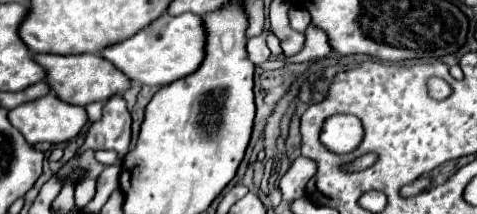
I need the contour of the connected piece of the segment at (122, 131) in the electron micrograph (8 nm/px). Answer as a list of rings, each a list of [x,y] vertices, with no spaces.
[[[112,95],[102,107],[102,119],[88,127],[86,149],[112,149],[124,161],[130,151],[130,125],[132,117],[122,95]]]

